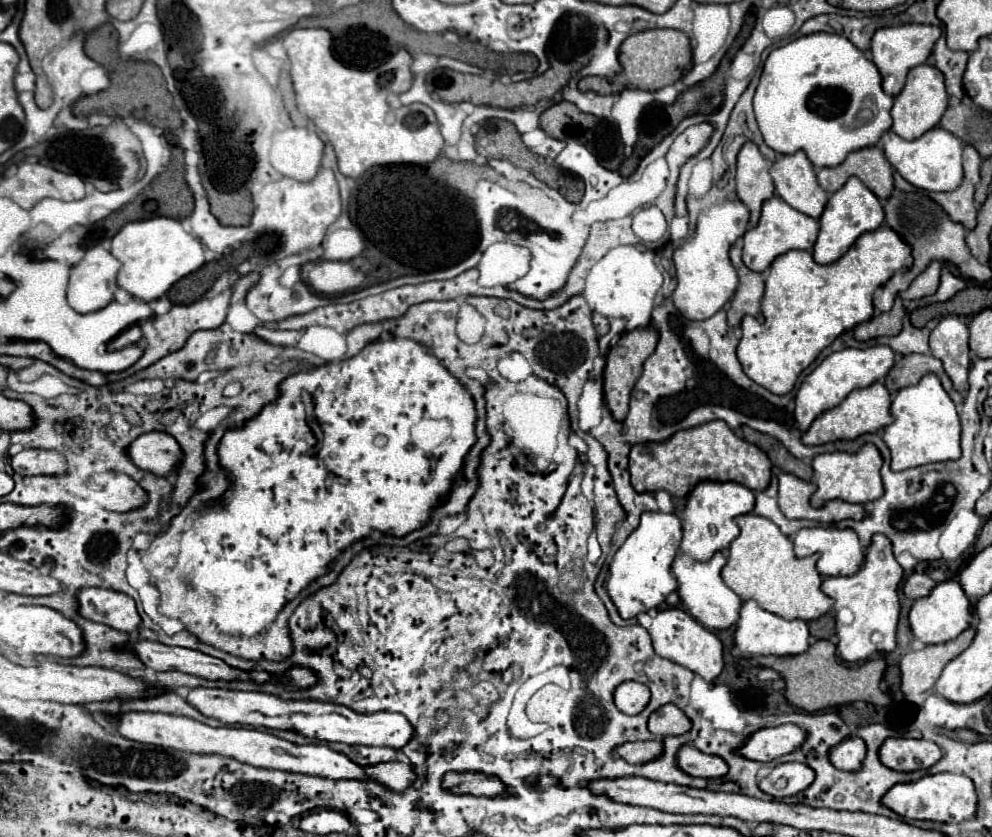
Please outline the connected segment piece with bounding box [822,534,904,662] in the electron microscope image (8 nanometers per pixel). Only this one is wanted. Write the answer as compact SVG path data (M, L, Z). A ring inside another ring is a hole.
M876 534L872 538L872 546L866 552L866 560L862 568L854 576L838 576L828 578L822 584L822 592L834 598L836 635L838 637L837 652L844 662L866 660L876 652L890 652L896 646L896 626L900 618L900 602L898 602L898 584L904 576L904 568L896 562L892 552L890 538ZM845 608L854 612L854 622L844 626L837 621L837 613Z

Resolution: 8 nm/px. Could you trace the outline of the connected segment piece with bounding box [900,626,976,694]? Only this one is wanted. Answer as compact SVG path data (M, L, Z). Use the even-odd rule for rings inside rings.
M970 626L958 638L954 638L950 642L926 646L918 652L914 652L914 650L908 652L900 662L902 692L904 694L922 694L922 692L932 690L938 676L942 674L942 668L970 646L970 642L974 640L974 634L976 634L976 630Z

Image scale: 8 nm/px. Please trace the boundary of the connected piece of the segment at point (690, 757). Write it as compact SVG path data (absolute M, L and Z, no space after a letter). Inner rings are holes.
M682 746L676 760L678 760L678 766L690 776L722 778L728 774L728 764L722 758L712 754L702 754L692 746Z

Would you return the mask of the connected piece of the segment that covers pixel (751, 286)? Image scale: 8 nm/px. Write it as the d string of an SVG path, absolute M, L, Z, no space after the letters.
M742 240L734 242L730 248L730 260L738 272L740 286L730 302L728 310L728 326L740 326L744 316L758 316L760 314L760 298L764 294L764 276L752 272L742 262Z

